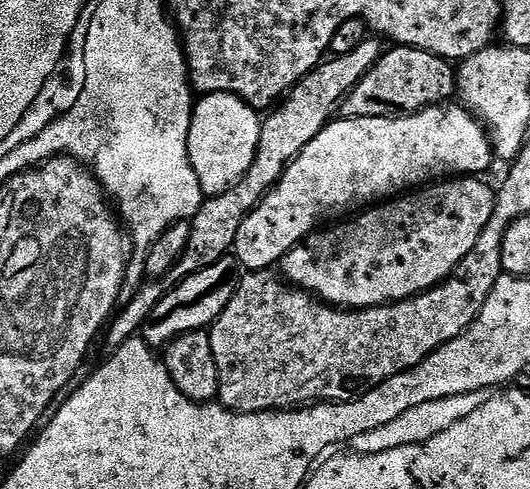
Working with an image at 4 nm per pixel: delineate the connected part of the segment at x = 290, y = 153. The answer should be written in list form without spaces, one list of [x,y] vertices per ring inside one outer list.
[[[381,40],[361,41],[356,47],[352,47],[352,51],[348,51],[348,55],[331,56],[323,60],[321,65],[317,65],[307,77],[302,78],[290,90],[285,100],[269,114],[271,117],[268,119],[266,117],[261,122],[262,130],[255,161],[248,167],[242,181],[236,182],[223,194],[203,200],[200,211],[192,222],[186,253],[178,260],[176,267],[164,280],[143,284],[135,292],[139,293],[127,303],[126,309],[124,305],[117,310],[105,334],[110,347],[123,345],[127,339],[141,330],[152,315],[152,311],[160,303],[162,296],[168,291],[168,286],[173,287],[185,277],[197,273],[199,269],[212,267],[212,263],[227,257],[236,243],[236,231],[240,231],[240,223],[244,223],[248,214],[266,198],[268,191],[281,179],[282,172],[294,162],[296,155],[300,155],[300,151],[304,151],[304,147],[308,147],[308,143],[312,143],[312,139],[316,139],[316,135],[320,135],[320,131],[324,131],[324,127],[330,124],[332,118],[339,112],[342,100],[354,90],[356,83],[360,83],[360,79],[364,79],[364,75],[368,75],[368,71],[381,59],[383,52],[384,45]]]

